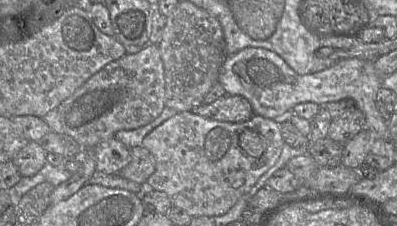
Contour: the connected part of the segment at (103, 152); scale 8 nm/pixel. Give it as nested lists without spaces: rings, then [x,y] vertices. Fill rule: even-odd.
[[[115,137],[96,146],[96,171],[118,174],[131,160],[130,148]]]

